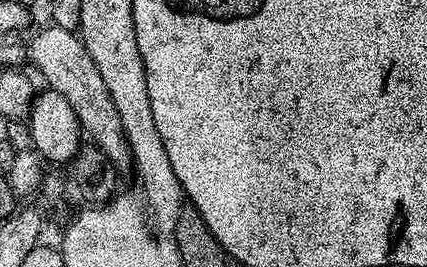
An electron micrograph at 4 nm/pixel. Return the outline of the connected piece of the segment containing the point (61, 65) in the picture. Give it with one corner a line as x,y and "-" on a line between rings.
45,25
32,40
27,40
26,55
30,63
32,59
33,65
40,70
41,77
48,82
45,84
62,97
66,97
70,109
74,109
74,117
78,117
81,132
87,138
89,135
92,138
89,140
98,149
102,149
104,156
112,162
113,168
131,168
132,150
128,148
128,139
124,136
118,109
102,81
102,73
98,73
98,65
94,65
94,57
90,57
79,34

